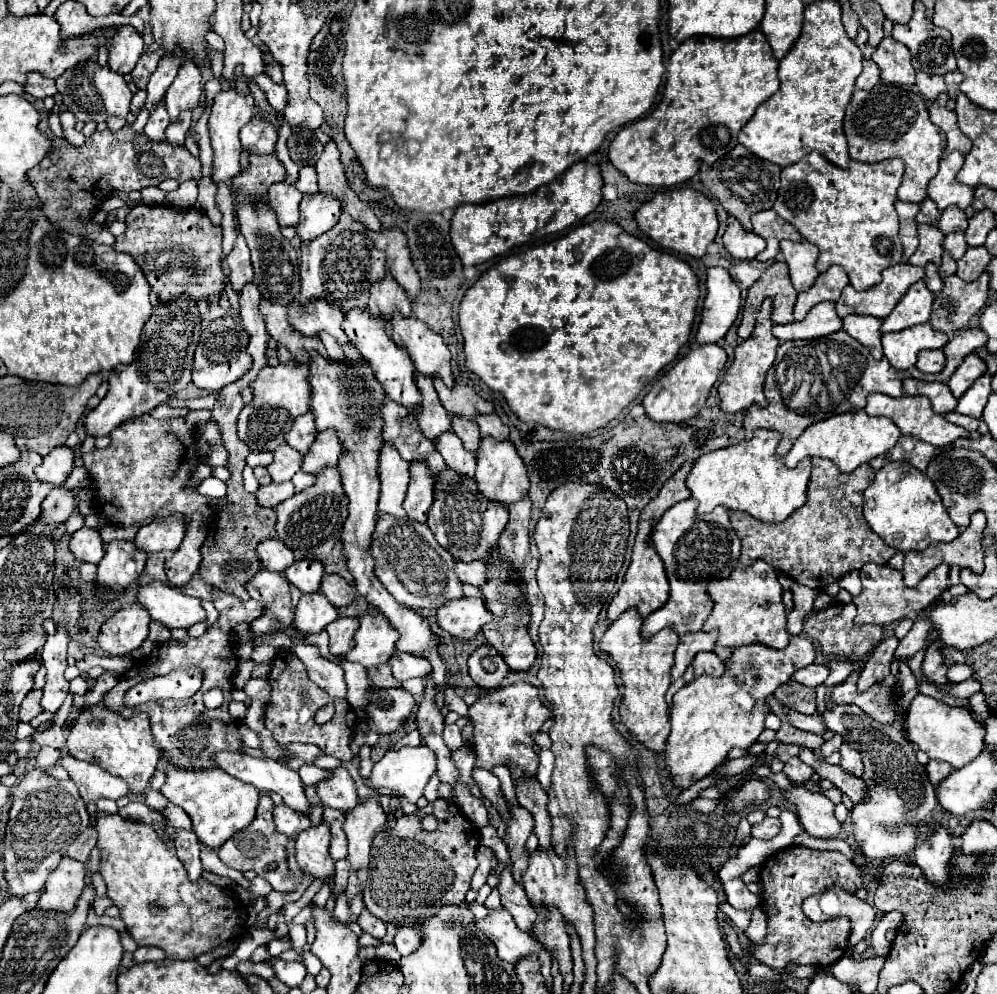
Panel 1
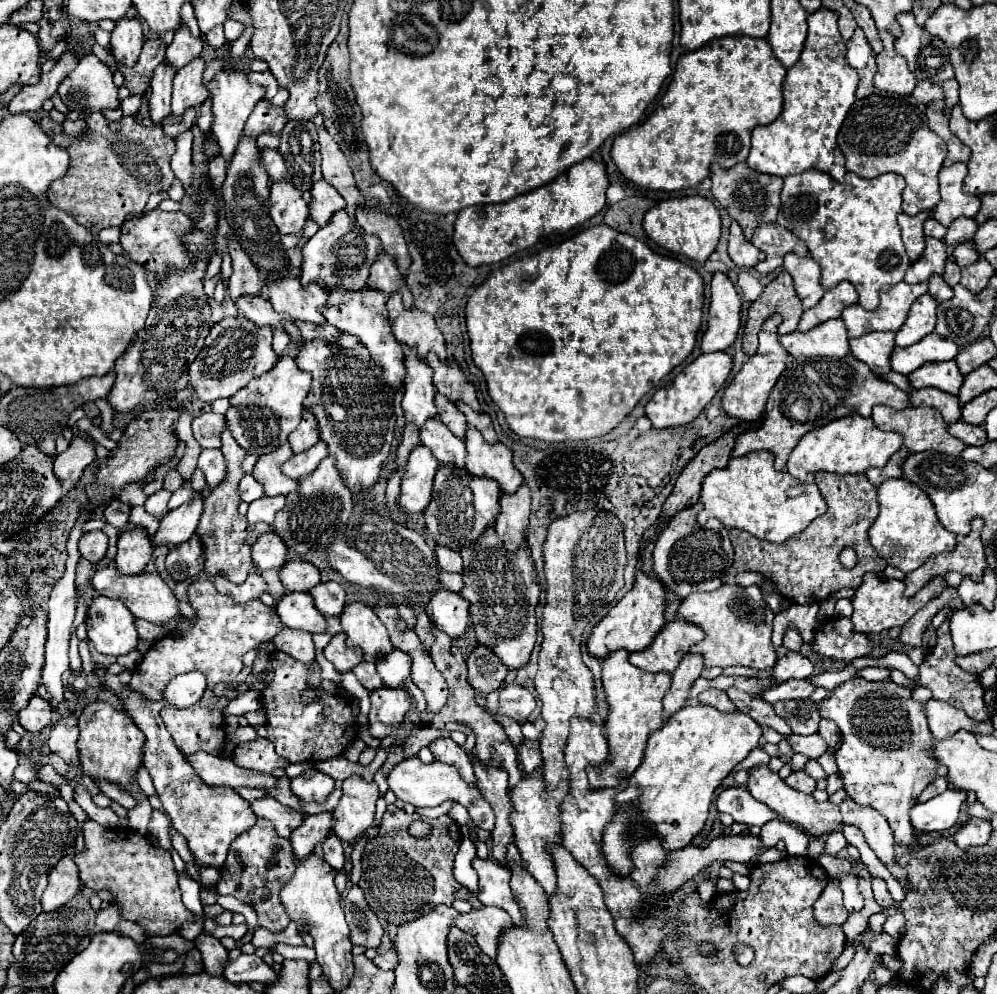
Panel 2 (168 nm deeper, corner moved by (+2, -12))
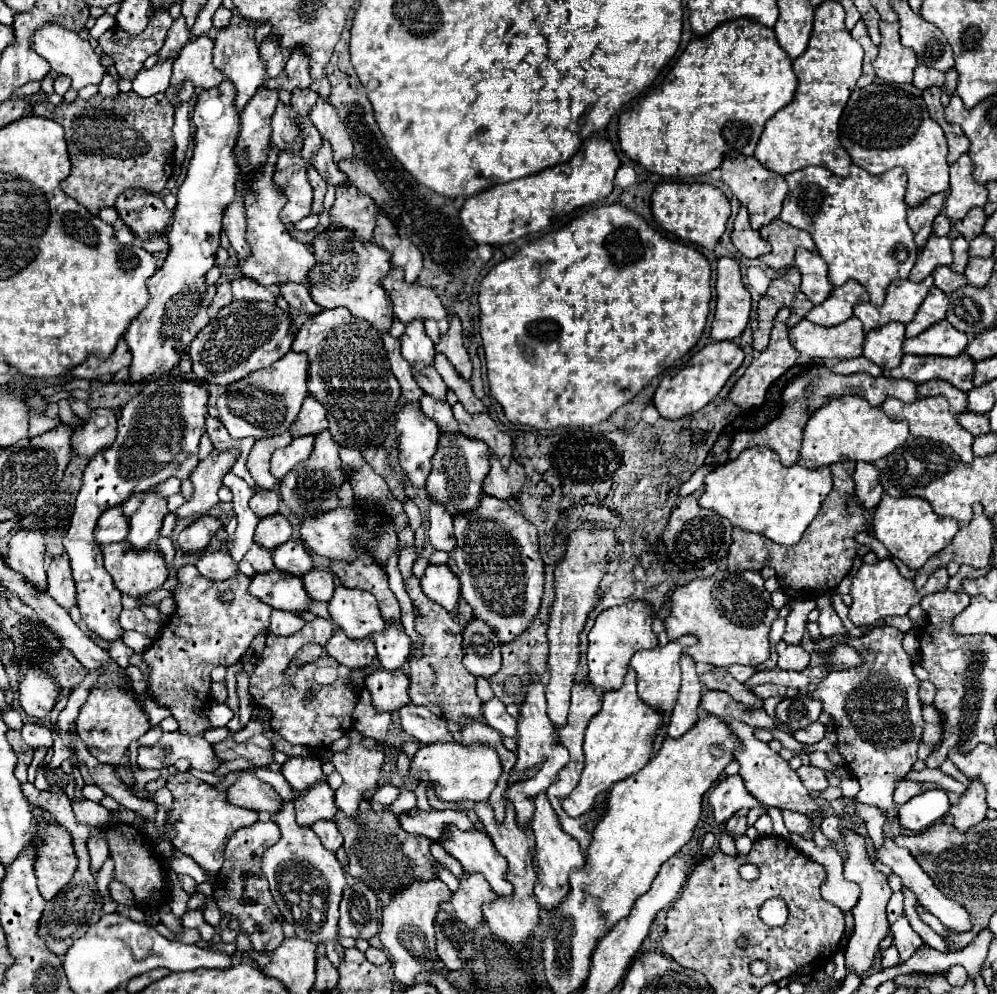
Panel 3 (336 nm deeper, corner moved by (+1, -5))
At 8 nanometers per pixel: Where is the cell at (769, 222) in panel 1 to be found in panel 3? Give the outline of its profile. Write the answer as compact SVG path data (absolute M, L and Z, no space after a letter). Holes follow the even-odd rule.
M775 219L769 225L761 227L759 233L773 247L773 251L769 255L763 255L759 259L767 267L771 267L775 271L785 269L785 267L791 267L793 257L795 257L795 251L799 247L803 247L807 251L815 251L815 243L813 243L813 239L811 239L811 235L807 231L795 229L795 227L791 227L789 223L785 223L781 219Z

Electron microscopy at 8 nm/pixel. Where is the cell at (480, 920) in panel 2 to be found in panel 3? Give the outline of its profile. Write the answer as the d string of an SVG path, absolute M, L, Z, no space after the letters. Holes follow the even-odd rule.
M463 871L461 879L459 879L459 889L451 895L449 901L441 903L441 909L459 917L465 925L469 925L473 929L473 927L481 925L481 921L483 921L481 905L495 897L497 895L491 891L491 887L483 879L483 875L471 875L467 871Z

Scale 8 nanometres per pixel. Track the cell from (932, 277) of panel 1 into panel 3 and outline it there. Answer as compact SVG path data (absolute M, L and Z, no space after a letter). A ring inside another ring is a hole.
M937 267L933 271L933 279L935 279L935 285L943 291L943 293L953 293L955 289L967 285L967 279L965 275L959 275L955 271L951 271L951 267Z

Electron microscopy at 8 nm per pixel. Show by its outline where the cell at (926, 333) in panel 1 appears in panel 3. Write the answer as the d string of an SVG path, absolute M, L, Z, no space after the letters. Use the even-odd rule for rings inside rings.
M939 321L927 331L919 333L913 339L905 339L903 351L911 355L939 355L939 357L957 357L967 347L967 335L951 327L951 323Z

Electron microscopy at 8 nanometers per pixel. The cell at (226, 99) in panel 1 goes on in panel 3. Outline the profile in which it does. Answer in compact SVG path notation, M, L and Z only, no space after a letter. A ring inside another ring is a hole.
M233 15L231 23L227 27L223 27L223 31L217 31L215 37L215 55L213 55L213 65L227 77L233 81L235 89L237 89L237 111L243 111L243 107L247 105L247 101L253 97L253 93L267 81L267 73L263 67L263 61L259 59L259 47L255 41L255 23L247 23L247 19L243 19L241 15Z

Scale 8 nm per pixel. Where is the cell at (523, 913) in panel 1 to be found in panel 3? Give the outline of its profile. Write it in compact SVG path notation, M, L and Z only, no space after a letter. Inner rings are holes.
M447 825L449 837L443 841L443 847L453 855L465 871L483 873L487 883L497 895L511 895L511 883L507 883L507 859L497 853L491 839L479 831L461 831L455 825Z

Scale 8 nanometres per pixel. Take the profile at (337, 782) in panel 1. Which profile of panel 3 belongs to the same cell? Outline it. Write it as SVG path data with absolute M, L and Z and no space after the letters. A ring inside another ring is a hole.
M289 757L281 765L281 773L297 793L305 793L313 783L325 779L317 757Z

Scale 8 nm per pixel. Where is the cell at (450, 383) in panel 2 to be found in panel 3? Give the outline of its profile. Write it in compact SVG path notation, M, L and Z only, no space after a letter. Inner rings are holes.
M453 315L451 321L449 321L449 331L445 335L439 335L439 339L435 341L435 347L437 347L439 353L443 353L453 363L453 367L457 369L457 373L463 379L471 379L471 369L473 367L471 367L467 349L463 345L461 331L463 331L461 321L459 321L457 315Z

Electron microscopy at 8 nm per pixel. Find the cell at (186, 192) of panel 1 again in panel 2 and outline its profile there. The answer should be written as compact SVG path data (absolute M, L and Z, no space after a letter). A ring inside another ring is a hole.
M184 132L176 138L176 152L172 156L172 170L184 188L192 186L192 132Z

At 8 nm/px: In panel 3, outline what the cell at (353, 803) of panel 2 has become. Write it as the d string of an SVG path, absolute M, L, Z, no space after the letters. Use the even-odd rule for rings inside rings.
M355 729L349 731L347 735L349 735L349 739L351 739L349 749L343 751L343 753L335 753L335 755L331 757L335 769L337 769L337 771L341 773L341 777L343 777L343 785L335 791L335 803L337 803L337 807L339 807L345 815L355 815L355 813L357 813L357 807L359 807L359 801L363 799L363 793L377 787L377 779L379 779L379 771L381 771L385 753L383 753L383 743L377 741L377 739L365 737L365 735L361 735L359 731L355 731Z

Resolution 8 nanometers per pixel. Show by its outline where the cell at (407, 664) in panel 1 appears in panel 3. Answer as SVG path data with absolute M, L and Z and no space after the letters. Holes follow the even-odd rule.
M387 623L387 627L379 631L379 635L371 635L371 639L377 647L377 659L381 661L383 669L395 671L403 667L409 657L411 639L401 623Z

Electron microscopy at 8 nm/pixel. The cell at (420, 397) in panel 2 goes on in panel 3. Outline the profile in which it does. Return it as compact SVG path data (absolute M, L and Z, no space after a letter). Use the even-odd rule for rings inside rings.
M415 319L405 325L405 333L401 335L401 353L411 365L415 365L415 363L433 365L435 345L427 337L427 333L423 329L423 321Z

